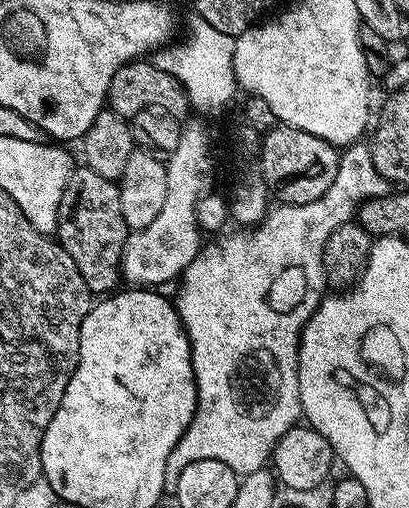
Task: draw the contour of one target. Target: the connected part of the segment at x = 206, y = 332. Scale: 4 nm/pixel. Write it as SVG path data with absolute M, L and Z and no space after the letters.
M356 141L350 146L346 148L340 154L339 157L339 168L337 169L337 177L333 177L333 185L329 185L329 189L325 189L325 193L321 193L321 197L317 197L317 201L309 201L305 205L293 205L292 203L285 203L282 205L275 205L268 210L267 215L263 219L261 225L256 226L254 229L239 229L239 232L236 235L227 235L224 234L222 237L224 239L219 239L216 243L211 243L202 248L200 250L199 256L194 259L194 261L183 270L181 276L181 282L178 284L179 287L179 299L177 298L177 310L179 313L179 320L183 323L183 328L185 329L185 333L189 337L189 345L191 346L191 360L193 361L193 373L195 374L195 384L197 385L197 405L195 406L195 416L193 417L193 421L190 425L185 429L185 433L181 437L179 441L177 441L177 445L173 449L171 453L169 453L169 461L165 465L165 488L167 489L175 489L178 485L178 477L179 474L182 473L182 470L185 469L187 465L191 462L202 461L206 458L212 458L213 461L221 461L222 464L227 465L229 469L235 471L237 476L242 477L248 475L249 473L253 473L254 471L262 471L264 468L268 466L271 455L275 451L275 446L277 445L277 441L279 438L285 434L290 427L296 426L300 422L301 412L299 409L299 337L303 334L303 327L306 323L311 320L313 317L313 313L317 308L319 308L319 302L325 298L325 290L323 291L323 287L325 288L325 276L323 273L323 250L325 249L325 241L329 241L329 233L333 233L333 229L337 229L341 225L345 225L346 223L352 222L356 218L358 209L362 203L367 199L377 199L380 195L388 194L389 184L385 177L381 177L381 173L377 173L377 165L373 165L373 157L371 156L371 148L368 146L366 142Z

